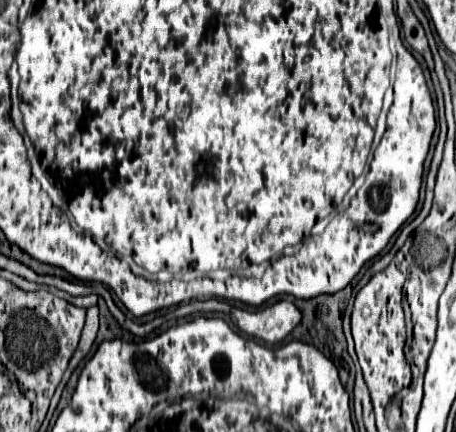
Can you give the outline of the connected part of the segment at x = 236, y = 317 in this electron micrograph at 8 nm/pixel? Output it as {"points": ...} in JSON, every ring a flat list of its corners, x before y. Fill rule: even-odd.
{"points":[[280,299,260,311,244,311,238,307,230,309,230,319,240,331,258,337,268,345,278,344,300,323,302,313,292,301]]}

